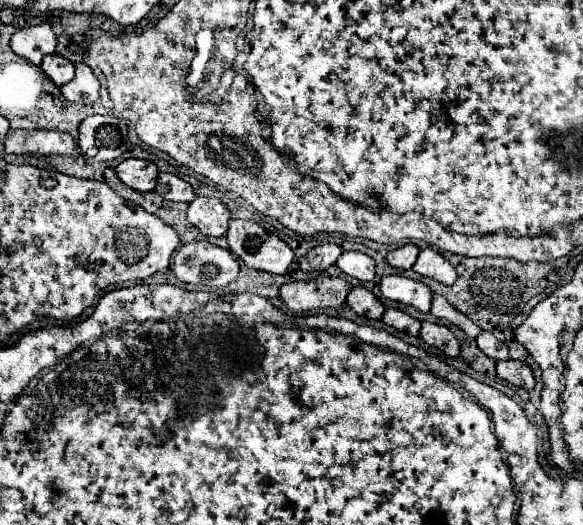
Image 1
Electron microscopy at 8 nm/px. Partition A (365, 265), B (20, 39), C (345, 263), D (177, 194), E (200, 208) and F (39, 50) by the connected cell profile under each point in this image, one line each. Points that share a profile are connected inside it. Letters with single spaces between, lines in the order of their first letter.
A C
B F
D
E

